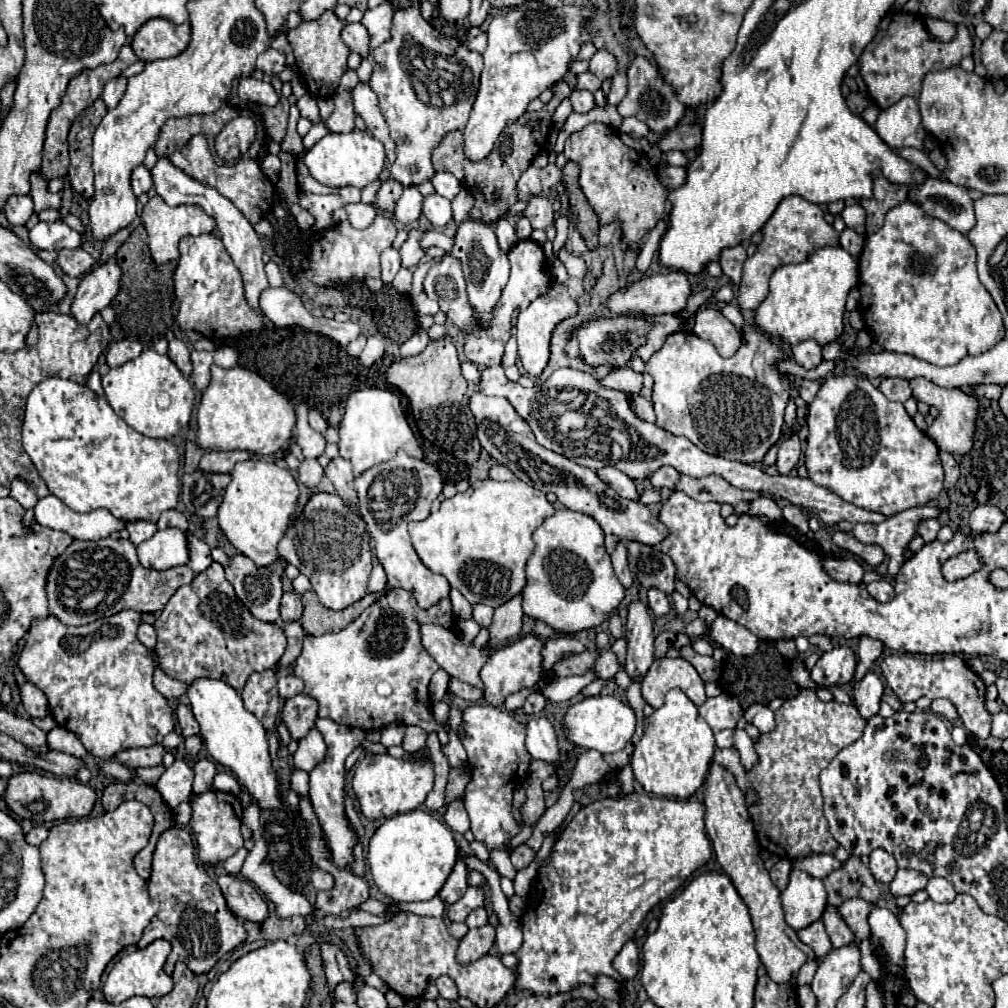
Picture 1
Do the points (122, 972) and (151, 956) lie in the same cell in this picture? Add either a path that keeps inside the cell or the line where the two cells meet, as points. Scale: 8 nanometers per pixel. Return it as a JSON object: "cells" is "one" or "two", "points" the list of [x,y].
{"cells":"one","points":[[135,959]]}

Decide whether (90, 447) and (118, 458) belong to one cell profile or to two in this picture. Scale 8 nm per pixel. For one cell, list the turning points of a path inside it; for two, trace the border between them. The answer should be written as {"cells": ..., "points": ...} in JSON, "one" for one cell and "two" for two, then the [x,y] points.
{"cells":"one","points":[[104,454]]}

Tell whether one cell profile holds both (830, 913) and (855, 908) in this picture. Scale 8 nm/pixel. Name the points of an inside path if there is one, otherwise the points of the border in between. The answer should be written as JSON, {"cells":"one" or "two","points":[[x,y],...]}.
{"cells":"two","points":[[837,907],[838,913],[841,915],[841,918],[843,918],[843,920],[847,923],[847,926],[849,926],[849,928],[853,931],[856,941]]}

